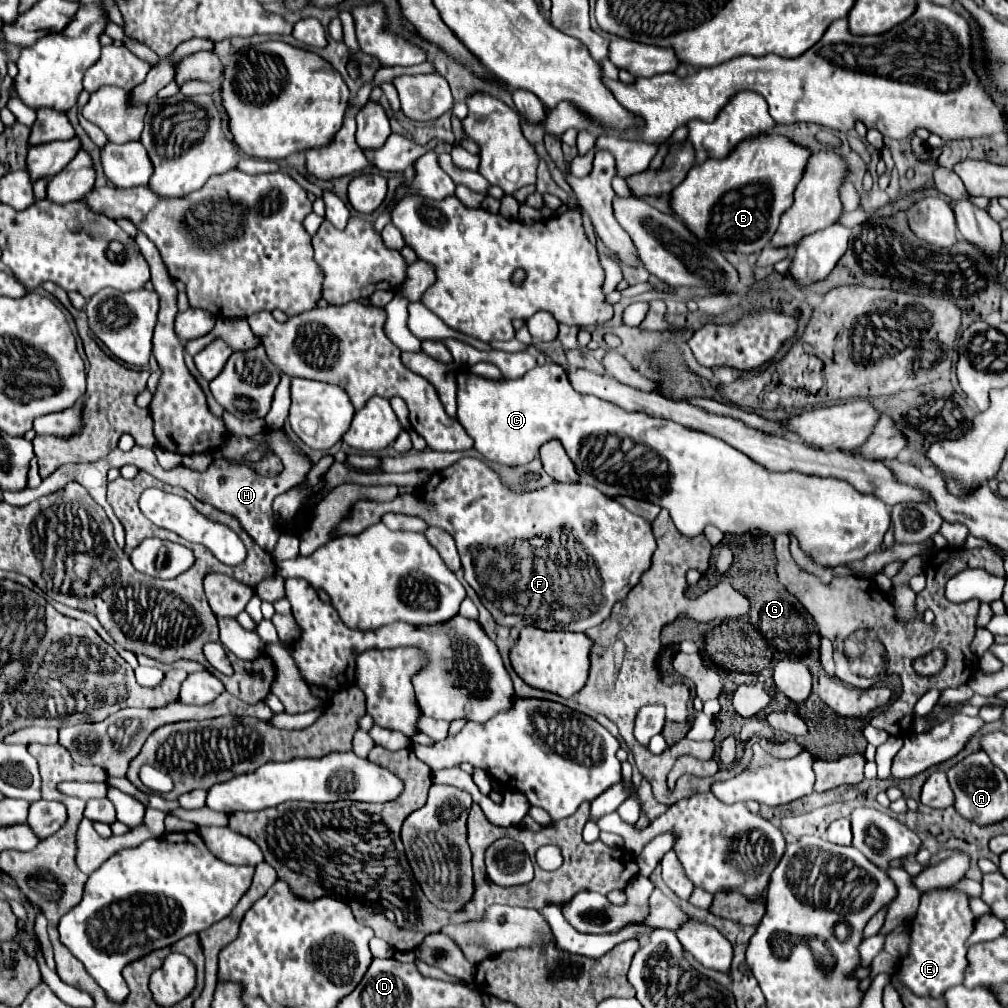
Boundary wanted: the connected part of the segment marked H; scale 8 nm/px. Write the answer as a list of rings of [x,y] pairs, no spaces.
[[[134,447],[130,455],[132,455],[132,459],[130,459],[132,465],[136,465],[138,469],[154,475],[162,483],[178,485],[178,487],[186,489],[188,493],[196,495],[196,499],[214,505],[218,511],[236,517],[240,521],[240,525],[244,527],[244,531],[262,549],[269,553],[274,551],[274,547],[278,543],[278,537],[280,537],[280,531],[278,531],[278,527],[274,523],[274,511],[272,511],[272,501],[278,495],[278,491],[274,491],[274,489],[290,489],[290,487],[294,487],[296,479],[292,481],[292,485],[278,485],[280,479],[276,479],[276,477],[262,477],[262,475],[250,471],[248,467],[236,467],[236,465],[230,465],[230,463],[226,463],[222,459],[214,459],[212,465],[206,471],[202,471],[202,473],[190,471],[186,467],[174,467],[172,471],[166,471],[166,469],[162,469],[158,465],[156,455],[154,455],[152,449]]]

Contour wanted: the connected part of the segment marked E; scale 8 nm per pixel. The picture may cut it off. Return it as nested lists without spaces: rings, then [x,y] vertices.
[[[954,885],[946,889],[928,889],[920,897],[918,911],[910,921],[910,947],[900,961],[894,979],[898,985],[918,997],[942,997],[950,987],[962,985],[968,959],[966,941],[974,933],[976,917],[970,911],[970,899]]]

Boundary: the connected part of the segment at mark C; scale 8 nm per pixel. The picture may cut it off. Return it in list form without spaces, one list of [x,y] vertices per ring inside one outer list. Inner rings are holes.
[[[552,361],[542,367],[534,367],[520,379],[486,379],[458,371],[456,385],[456,419],[474,439],[474,449],[486,459],[508,467],[526,465],[538,457],[544,443],[558,439],[576,465],[580,481],[600,489],[608,497],[630,495],[668,509],[682,535],[700,535],[706,525],[716,525],[724,533],[748,533],[752,537],[782,533],[796,539],[800,549],[818,565],[838,567],[862,561],[870,553],[878,551],[886,531],[890,529],[890,511],[886,503],[872,493],[860,493],[850,483],[832,477],[824,479],[800,471],[770,471],[718,437],[686,429],[668,419],[654,419],[644,413],[624,411],[596,395],[582,395],[570,385],[566,371]]]

